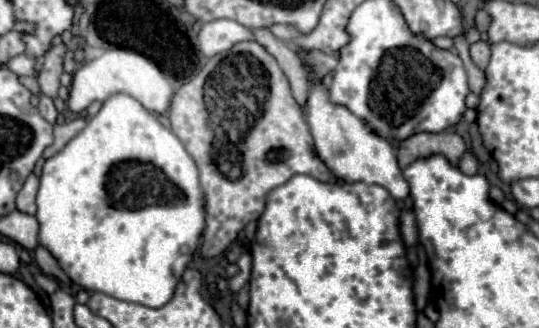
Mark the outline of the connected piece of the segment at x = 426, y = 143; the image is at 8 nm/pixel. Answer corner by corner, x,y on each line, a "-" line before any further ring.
450,130
438,134
418,132
398,144
398,166
404,170
412,160
430,154
444,154
452,164
458,164
464,152
466,152
466,144
456,132

